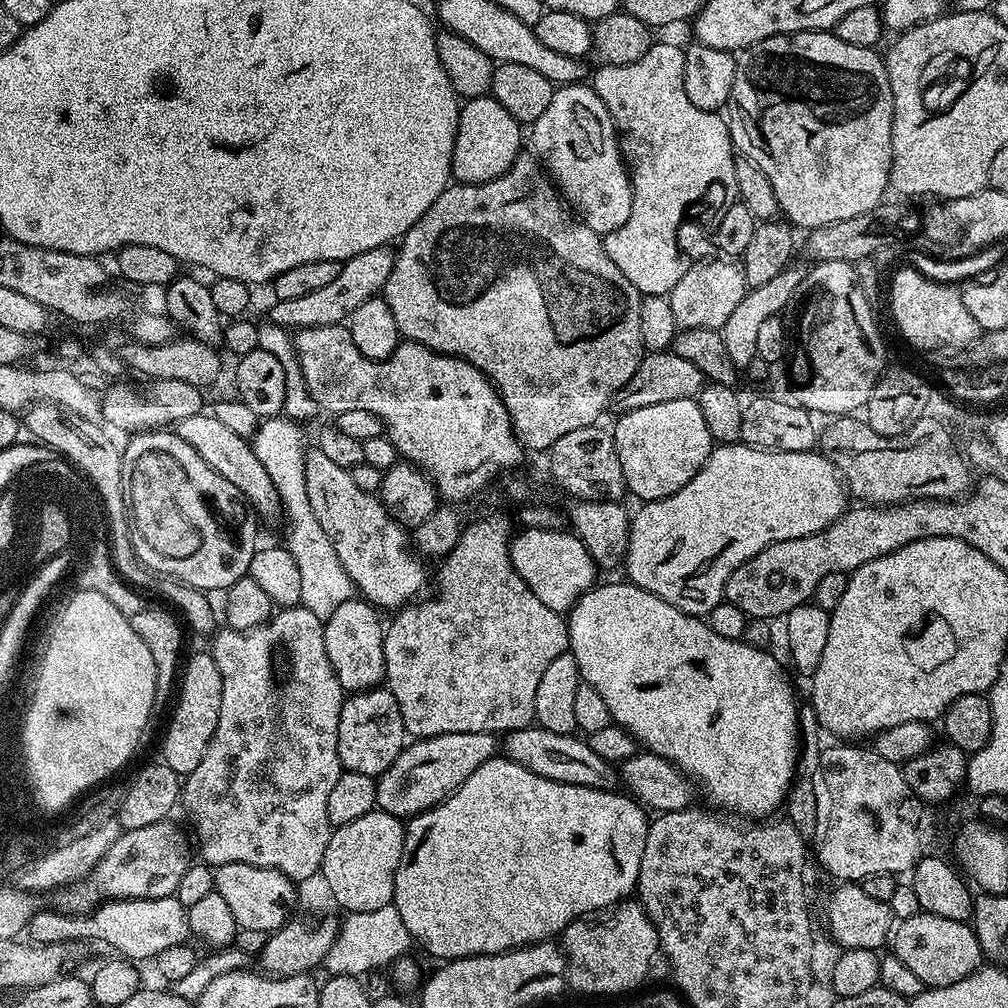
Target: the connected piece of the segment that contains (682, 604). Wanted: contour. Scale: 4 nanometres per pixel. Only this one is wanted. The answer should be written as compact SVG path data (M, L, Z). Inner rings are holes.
M739 442L721 443L719 446L713 447L707 462L702 466L702 470L698 470L698 474L694 474L694 478L690 478L690 482L686 482L686 486L682 486L682 490L678 490L661 500L649 500L641 503L640 509L631 513L628 526L628 549L624 555L622 568L623 571L628 571L627 579L642 590L670 602L670 606L674 606L686 614L704 618L707 617L710 610L714 610L714 606L722 603L726 582L730 578L730 574L734 574L734 570L738 570L738 566L742 566L742 562L754 558L762 550L766 550L766 546L770 546L774 542L786 542L790 538L806 538L810 534L818 534L823 528L834 523L839 516L844 515L846 511L844 496L846 497L846 488L840 479L839 472L819 451L767 452L761 448L751 448L749 444Z

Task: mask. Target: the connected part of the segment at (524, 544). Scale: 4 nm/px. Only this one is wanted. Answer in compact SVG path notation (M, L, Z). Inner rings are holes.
M525 527L517 531L510 541L510 562L514 570L530 586L541 602L550 606L550 610L567 614L573 606L597 583L598 565L596 560L586 550L586 546L571 530L558 532L556 528L530 528Z

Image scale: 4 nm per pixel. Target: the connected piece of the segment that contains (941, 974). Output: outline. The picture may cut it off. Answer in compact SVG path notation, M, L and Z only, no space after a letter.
M919 912L914 914L914 918L899 921L895 925L890 948L895 956L906 962L906 967L912 973L922 978L928 988L954 986L962 982L962 978L977 972L984 960L984 951L978 946L978 938L971 923L938 918L929 912Z

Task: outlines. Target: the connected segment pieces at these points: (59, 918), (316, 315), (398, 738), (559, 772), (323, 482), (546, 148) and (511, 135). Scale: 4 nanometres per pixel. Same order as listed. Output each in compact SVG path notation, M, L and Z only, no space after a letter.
M176 897L162 899L112 898L103 901L91 916L56 912L35 911L26 929L27 939L35 944L63 944L83 941L82 938L98 939L114 948L121 957L134 962L155 959L167 947L189 941L188 911Z
M391 247L366 250L354 258L343 261L338 270L338 278L334 278L330 286L322 286L322 290L314 290L314 294L306 294L302 298L276 300L273 308L266 315L267 319L287 330L344 324L358 306L367 299L379 297L383 293L386 278L390 278L393 259L394 252Z
M386 686L353 692L345 699L338 718L338 758L349 772L379 778L406 747L402 710Z
M539 726L519 728L503 737L502 752L515 764L521 764L534 774L538 774L542 778L550 778L554 782L609 790L615 789L618 784L617 769L607 760L598 758L598 754L594 754L594 750L590 750L587 739L576 734L563 736L554 734L554 730L546 730Z
M318 446L305 451L304 465L306 494L314 509L314 518L318 518L322 530L326 530L338 562L342 562L346 574L350 574L353 589L380 610L399 610L413 603L427 584L429 587L430 572L428 576L425 561L414 551L404 525L384 509L379 495L359 489L351 471L326 458Z
M577 83L557 87L549 106L531 125L530 132L533 153L561 197L588 228L605 236L626 222L633 204L631 180L613 120L591 85Z
M491 94L464 100L460 105L458 134L454 138L452 180L458 184L481 184L506 174L506 170L510 170L510 166L522 152L520 132L522 126L516 121L514 114L505 110L502 102L495 100Z

